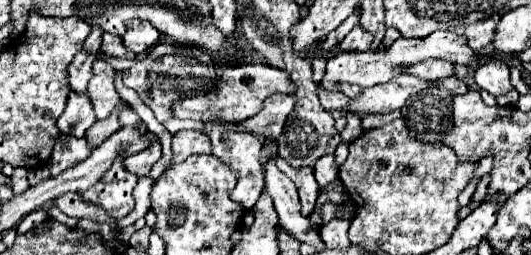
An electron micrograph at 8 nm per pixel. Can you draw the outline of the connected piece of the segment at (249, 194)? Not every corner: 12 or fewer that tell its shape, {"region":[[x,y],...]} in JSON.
{"region":[[213,122],[211,154],[233,168],[231,200],[251,210],[263,192],[251,132],[223,132]]}

